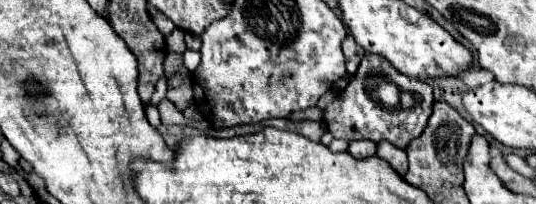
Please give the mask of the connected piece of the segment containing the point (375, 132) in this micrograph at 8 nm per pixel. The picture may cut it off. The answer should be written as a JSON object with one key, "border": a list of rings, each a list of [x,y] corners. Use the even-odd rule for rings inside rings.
{"border":[[[367,53],[361,63],[357,73],[353,75],[351,83],[343,89],[343,93],[325,109],[323,113],[323,121],[329,129],[329,133],[337,139],[345,139],[345,141],[355,141],[355,139],[369,139],[369,141],[389,141],[399,149],[405,149],[409,143],[409,137],[415,139],[423,133],[423,129],[427,127],[429,115],[433,109],[433,89],[429,83],[421,81],[421,79],[411,79],[407,75],[403,75],[401,71],[397,71],[395,67],[391,67],[391,63],[379,55]],[[375,75],[383,81],[395,83],[401,91],[401,103],[397,105],[397,109],[387,109],[385,105],[381,105],[377,99],[373,99],[371,89],[367,87],[367,77]]]}

